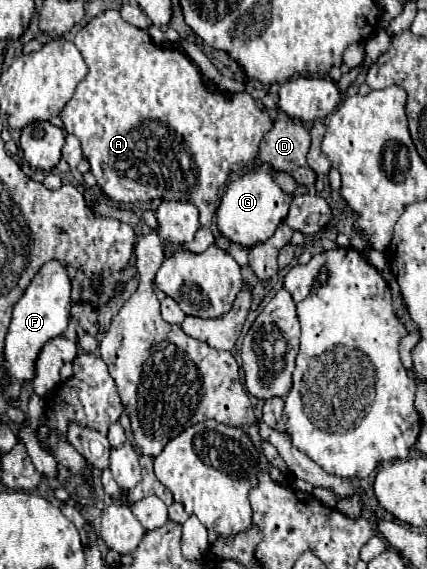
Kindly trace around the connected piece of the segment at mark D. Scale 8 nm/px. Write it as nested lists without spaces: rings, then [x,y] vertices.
[[[276,119],[260,141],[260,161],[290,175],[294,169],[306,165],[308,147],[310,135],[302,121]]]

